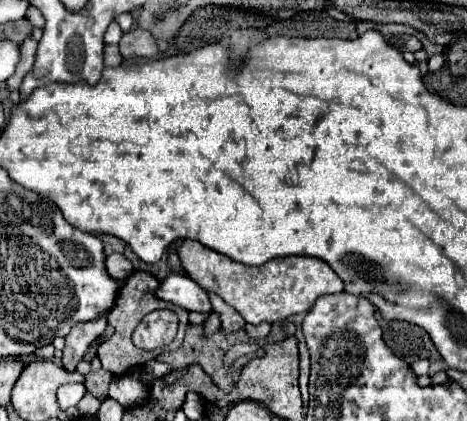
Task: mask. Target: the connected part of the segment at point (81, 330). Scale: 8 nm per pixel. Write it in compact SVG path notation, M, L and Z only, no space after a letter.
M103 313L98 321L88 321L88 323L80 323L76 325L68 337L66 337L66 347L64 347L64 357L62 357L62 367L72 373L76 371L76 365L82 361L86 349L90 347L90 343L94 339L98 339L106 325L108 325L108 313Z

